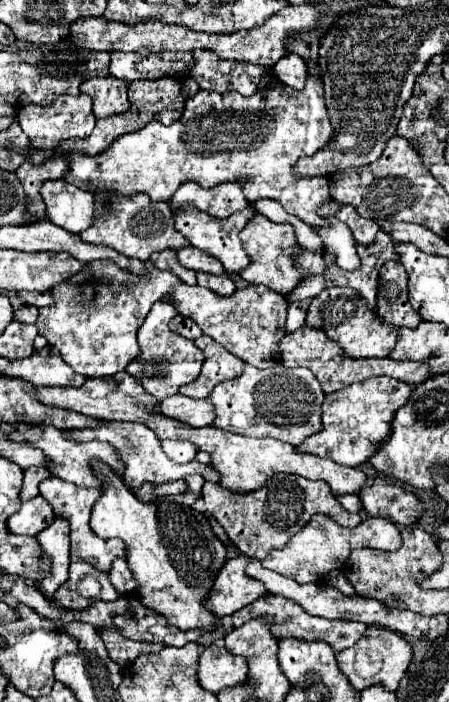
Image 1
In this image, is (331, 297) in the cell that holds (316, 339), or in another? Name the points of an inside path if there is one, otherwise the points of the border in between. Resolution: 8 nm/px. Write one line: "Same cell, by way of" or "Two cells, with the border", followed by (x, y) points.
Two cells, with the border (287, 333), (296, 332), (303, 325), (323, 330), (330, 340), (333, 340), (340, 346), (346, 353), (346, 356), (352, 357)

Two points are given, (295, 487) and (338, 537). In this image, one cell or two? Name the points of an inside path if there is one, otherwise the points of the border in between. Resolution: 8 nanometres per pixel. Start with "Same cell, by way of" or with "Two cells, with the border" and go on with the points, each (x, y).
Two cells, with the border (289, 541), (294, 534), (300, 532), (308, 522), (311, 522), (311, 519), (316, 514), (329, 516), (341, 527), (355, 528), (361, 521)

